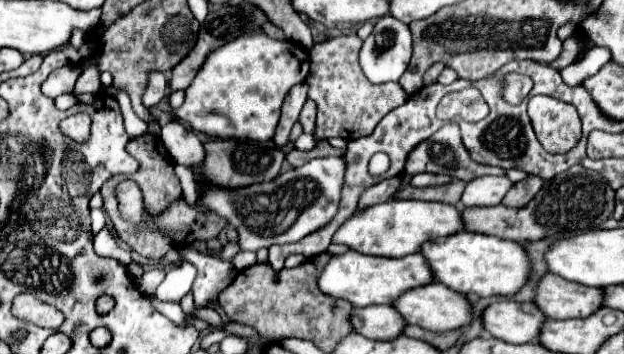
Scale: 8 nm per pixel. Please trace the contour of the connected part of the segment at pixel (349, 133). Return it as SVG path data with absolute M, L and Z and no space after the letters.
M340 35L328 41L318 41L310 49L312 65L308 83L308 99L318 105L316 119L316 137L330 139L342 137L346 141L372 135L378 121L392 109L404 105L408 101L408 93L398 83L380 83L374 85L364 77L364 71L358 63L358 53L362 47L362 39L358 35Z

